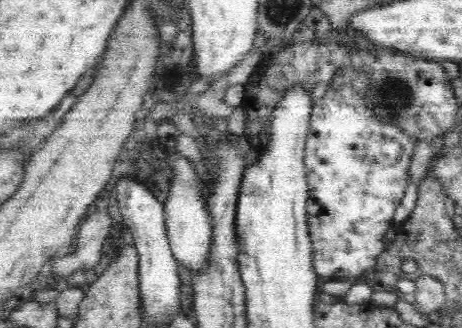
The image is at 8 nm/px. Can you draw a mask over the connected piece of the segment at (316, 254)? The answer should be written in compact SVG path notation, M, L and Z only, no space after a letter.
M343 68L328 84L325 95L313 106L310 133L305 145L304 163L308 182L307 224L312 244L312 267L323 278L343 279L360 276L378 264L377 256L385 250L383 234L393 224L393 214L403 198L413 142L394 122L379 120L367 108L364 94L368 78L356 68Z

